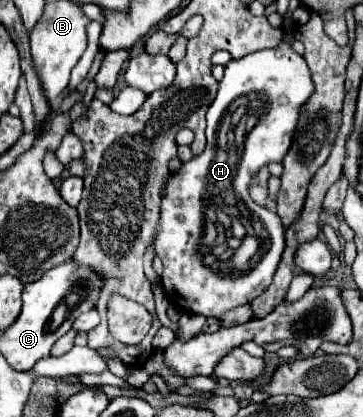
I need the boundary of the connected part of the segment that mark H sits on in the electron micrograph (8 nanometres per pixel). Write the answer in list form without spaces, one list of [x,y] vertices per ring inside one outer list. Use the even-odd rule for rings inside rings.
[[[282,40],[278,48],[258,50],[240,60],[230,60],[224,66],[224,78],[206,114],[206,150],[182,164],[170,178],[166,196],[162,198],[154,246],[164,266],[162,286],[166,298],[178,310],[218,318],[236,306],[252,302],[252,298],[258,298],[272,284],[272,276],[284,252],[284,226],[274,210],[258,206],[250,198],[248,184],[260,166],[282,162],[298,124],[300,104],[306,104],[312,92],[314,80],[310,68],[306,60],[292,50],[288,40]],[[216,194],[236,194],[238,208],[246,208],[242,212],[250,214],[250,228],[256,228],[260,242],[256,266],[238,278],[230,274],[230,268],[226,272],[206,266],[198,254],[204,236],[204,212],[208,200]]]

